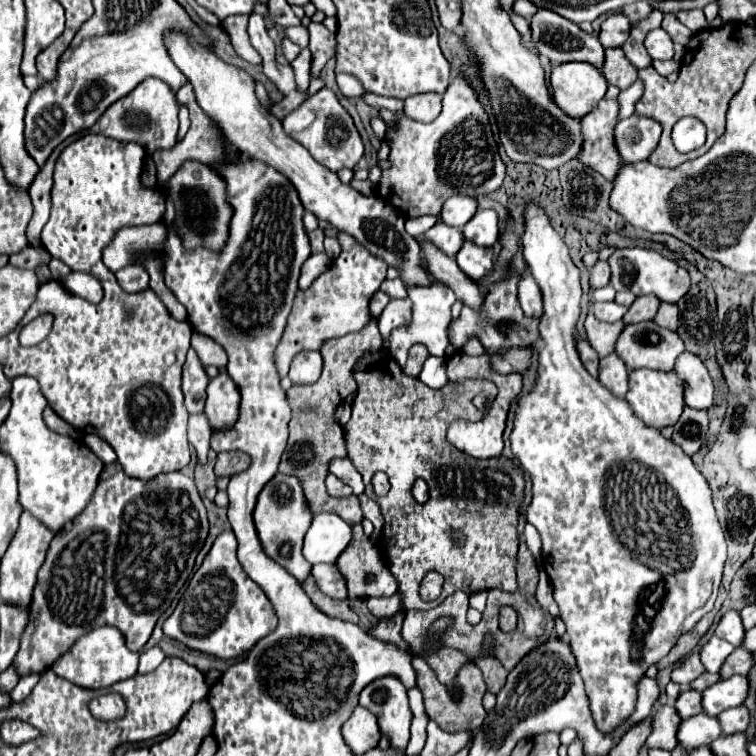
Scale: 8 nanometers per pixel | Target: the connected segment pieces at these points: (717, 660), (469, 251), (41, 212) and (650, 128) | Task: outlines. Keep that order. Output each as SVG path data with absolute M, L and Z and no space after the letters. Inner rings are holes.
M711 636L711 640L701 648L701 662L705 664L707 672L713 672L717 674L723 666L723 662L729 658L729 654L735 650L733 644L717 638L717 636Z
M465 240L463 248L457 254L457 264L465 274L469 274L469 278L479 282L493 268L493 256L495 256L493 248L477 246L471 240Z
M43 166L37 174L37 178L33 180L33 186L29 188L31 200L33 200L33 218L29 222L27 228L27 238L31 244L39 242L39 234L43 230L43 226L49 220L49 212L51 212L51 188L53 188L53 166Z
M639 114L621 120L621 138L617 138L617 142L621 158L627 164L647 160L661 138L663 129L657 120L651 122L641 122L641 120L643 116Z

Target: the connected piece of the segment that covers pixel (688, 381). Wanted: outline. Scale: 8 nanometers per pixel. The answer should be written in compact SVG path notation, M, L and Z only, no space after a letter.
M691 352L681 354L675 362L675 372L685 382L685 404L689 408L709 408L713 404L715 386L701 358Z

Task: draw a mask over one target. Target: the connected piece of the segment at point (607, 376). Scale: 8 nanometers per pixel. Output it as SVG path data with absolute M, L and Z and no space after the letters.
M609 354L601 358L601 370L599 370L599 382L603 382L605 388L609 388L615 396L625 398L629 386L629 370L625 362L617 354Z

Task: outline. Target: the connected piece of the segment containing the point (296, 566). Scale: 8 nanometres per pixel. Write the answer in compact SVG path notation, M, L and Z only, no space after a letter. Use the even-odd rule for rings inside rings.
M285 474L273 476L259 494L253 518L255 518L257 534L259 534L265 554L269 558L273 558L275 562L279 562L299 582L305 582L311 576L311 564L303 558L301 548L303 548L303 536L311 526L313 514L305 502L305 494L303 494L297 478L285 476Z

